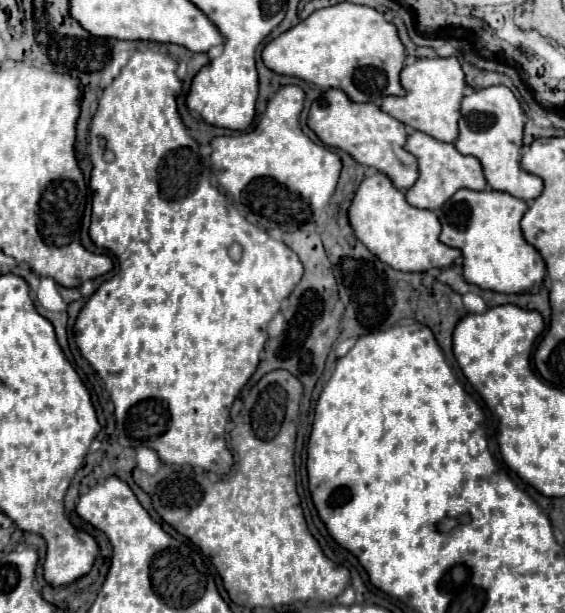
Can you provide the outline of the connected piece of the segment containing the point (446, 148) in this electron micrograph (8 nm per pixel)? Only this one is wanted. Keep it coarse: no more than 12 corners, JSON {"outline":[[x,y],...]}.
{"outline":[[414,130],[406,202],[436,210],[460,188],[484,190],[478,158]]}

